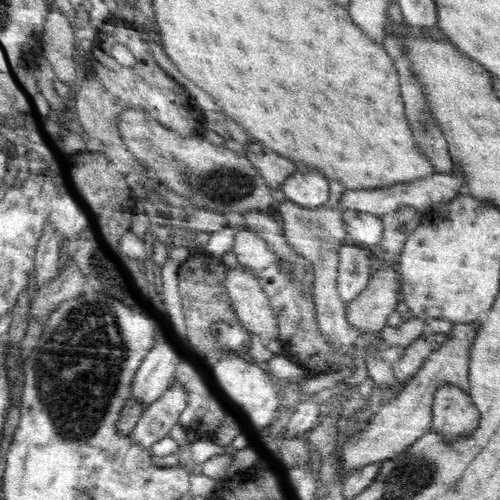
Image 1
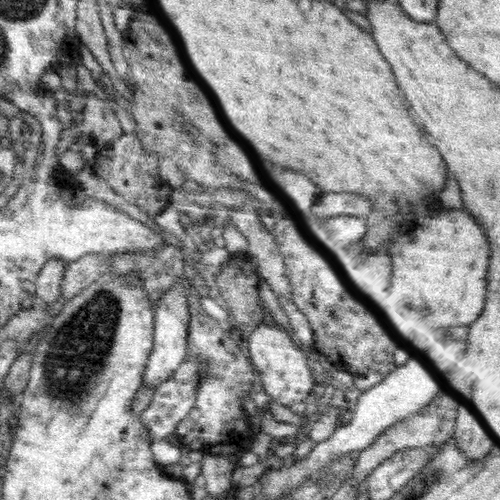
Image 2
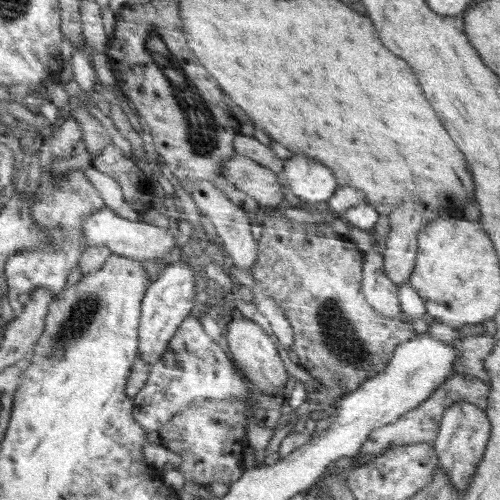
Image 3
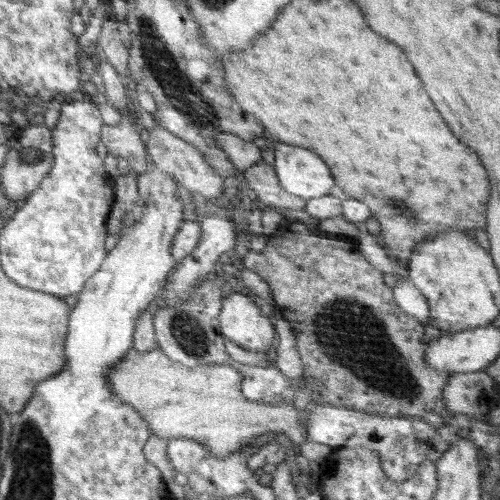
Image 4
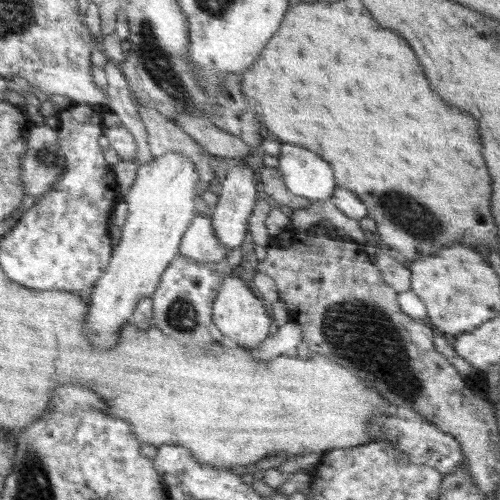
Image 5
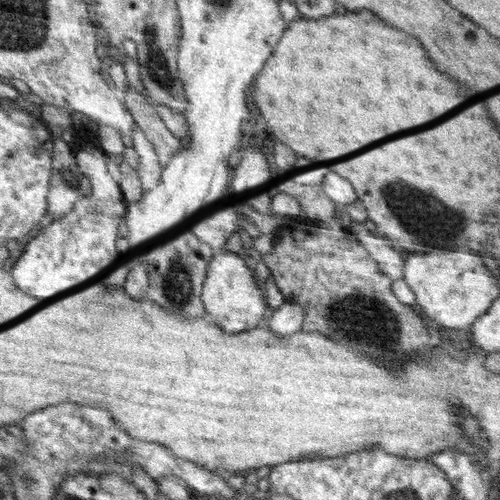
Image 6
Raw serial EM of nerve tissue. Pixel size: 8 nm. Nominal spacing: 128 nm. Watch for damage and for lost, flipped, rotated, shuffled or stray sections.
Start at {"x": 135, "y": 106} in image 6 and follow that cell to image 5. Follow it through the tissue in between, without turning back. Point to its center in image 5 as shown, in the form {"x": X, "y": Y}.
{"x": 165, "y": 136}

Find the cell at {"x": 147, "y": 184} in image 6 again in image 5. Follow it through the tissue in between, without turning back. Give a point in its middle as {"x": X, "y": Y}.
{"x": 120, "y": 92}

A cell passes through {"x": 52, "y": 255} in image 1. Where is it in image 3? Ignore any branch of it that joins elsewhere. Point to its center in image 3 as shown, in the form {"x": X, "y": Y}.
{"x": 21, "y": 334}

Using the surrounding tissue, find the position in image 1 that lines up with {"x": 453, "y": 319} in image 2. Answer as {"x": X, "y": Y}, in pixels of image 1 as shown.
{"x": 464, "y": 318}

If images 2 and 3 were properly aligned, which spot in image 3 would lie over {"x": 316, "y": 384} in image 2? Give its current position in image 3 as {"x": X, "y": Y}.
{"x": 297, "y": 389}

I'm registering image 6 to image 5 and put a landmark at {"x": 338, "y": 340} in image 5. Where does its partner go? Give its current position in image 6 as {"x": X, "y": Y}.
{"x": 334, "y": 331}

